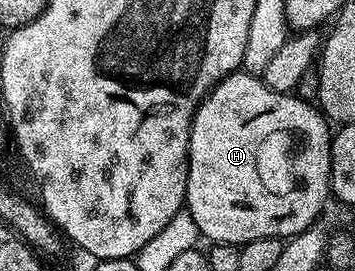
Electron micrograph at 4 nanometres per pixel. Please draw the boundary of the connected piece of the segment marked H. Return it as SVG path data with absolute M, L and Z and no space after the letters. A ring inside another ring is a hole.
M236 72L230 74L228 78L223 78L218 82L217 85L211 89L211 93L199 103L199 107L195 109L195 115L191 121L191 135L189 136L189 152L187 153L187 200L185 203L186 213L193 216L193 220L197 220L197 228L199 229L200 235L204 239L208 238L208 243L218 244L221 242L228 242L230 246L244 246L247 242L252 242L258 238L278 238L280 240L286 240L295 237L296 234L300 234L302 230L309 229L310 226L316 225L319 213L323 210L323 205L326 204L327 198L329 202L329 195L331 194L331 135L333 133L332 127L329 125L328 119L325 117L322 110L319 109L318 105L306 102L305 100L296 97L294 93L282 94L281 92L273 92L263 83L262 77L256 76L251 72Z

